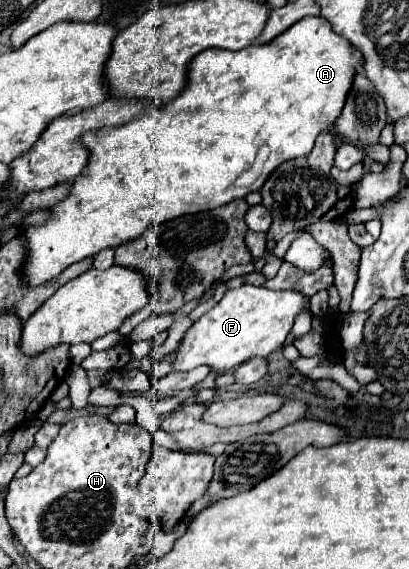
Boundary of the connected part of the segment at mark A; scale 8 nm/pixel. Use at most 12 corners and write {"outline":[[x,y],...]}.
{"outline":[[307,16],[83,136],[29,286],[259,190],[365,56]]}

